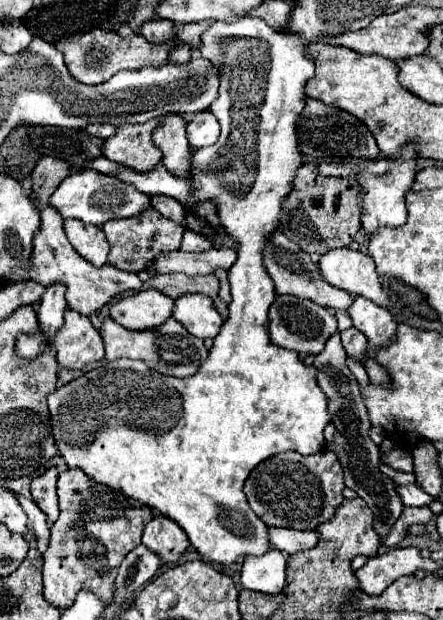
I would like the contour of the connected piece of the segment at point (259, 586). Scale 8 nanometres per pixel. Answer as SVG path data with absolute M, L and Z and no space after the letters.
M275 548L263 556L245 556L241 586L255 592L279 594L285 586L285 556Z

